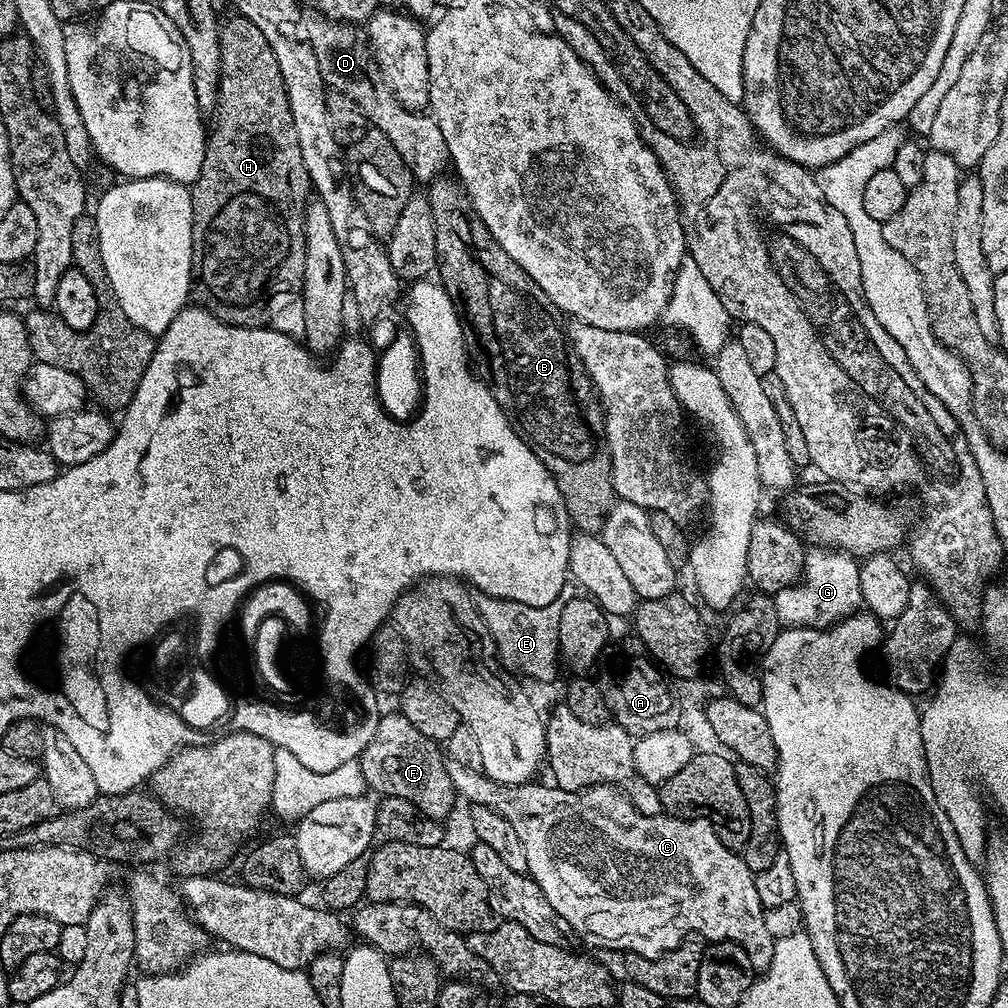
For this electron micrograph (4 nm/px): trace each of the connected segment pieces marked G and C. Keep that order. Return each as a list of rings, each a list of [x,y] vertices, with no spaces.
[[[809,547],[804,554],[804,575],[797,583],[772,596],[777,622],[784,628],[827,628],[861,611],[864,599],[857,557],[835,548]]]
[[[445,759],[444,766],[446,768],[446,774],[450,776],[450,782],[454,786],[457,797],[461,801],[467,802],[472,806],[483,806],[485,808],[492,808],[498,813],[502,818],[506,818],[506,822],[510,822],[510,826],[514,826],[515,832],[518,834],[518,839],[522,841],[522,846],[526,849],[526,866],[528,867],[527,874],[531,876],[532,880],[541,887],[542,894],[553,906],[554,910],[565,919],[566,922],[572,927],[573,933],[578,937],[585,936],[590,943],[596,948],[613,948],[614,951],[620,952],[619,954],[627,954],[633,952],[634,954],[642,954],[643,956],[659,956],[661,952],[669,952],[671,948],[676,948],[680,945],[680,941],[684,939],[685,936],[689,934],[695,934],[697,936],[704,937],[705,941],[715,942],[718,940],[729,940],[734,942],[738,946],[742,946],[742,950],[746,950],[746,958],[750,958],[750,966],[752,967],[753,973],[764,974],[767,973],[768,967],[770,966],[770,958],[774,958],[774,946],[777,940],[772,937],[768,931],[766,931],[766,918],[764,917],[764,908],[760,904],[760,899],[758,898],[758,890],[756,889],[756,877],[746,866],[743,855],[739,851],[728,848],[722,842],[722,838],[718,833],[716,833],[716,827],[708,820],[681,820],[679,816],[669,816],[667,814],[661,814],[659,816],[643,816],[635,806],[632,805],[632,801],[628,799],[627,795],[619,787],[613,786],[608,782],[596,782],[591,786],[584,786],[581,792],[567,792],[564,786],[556,786],[560,788],[547,788],[546,785],[540,784],[541,782],[529,782],[527,784],[499,784],[490,779],[490,777],[485,776],[483,771],[479,767],[475,768],[464,768],[462,762],[454,762],[450,759]]]

